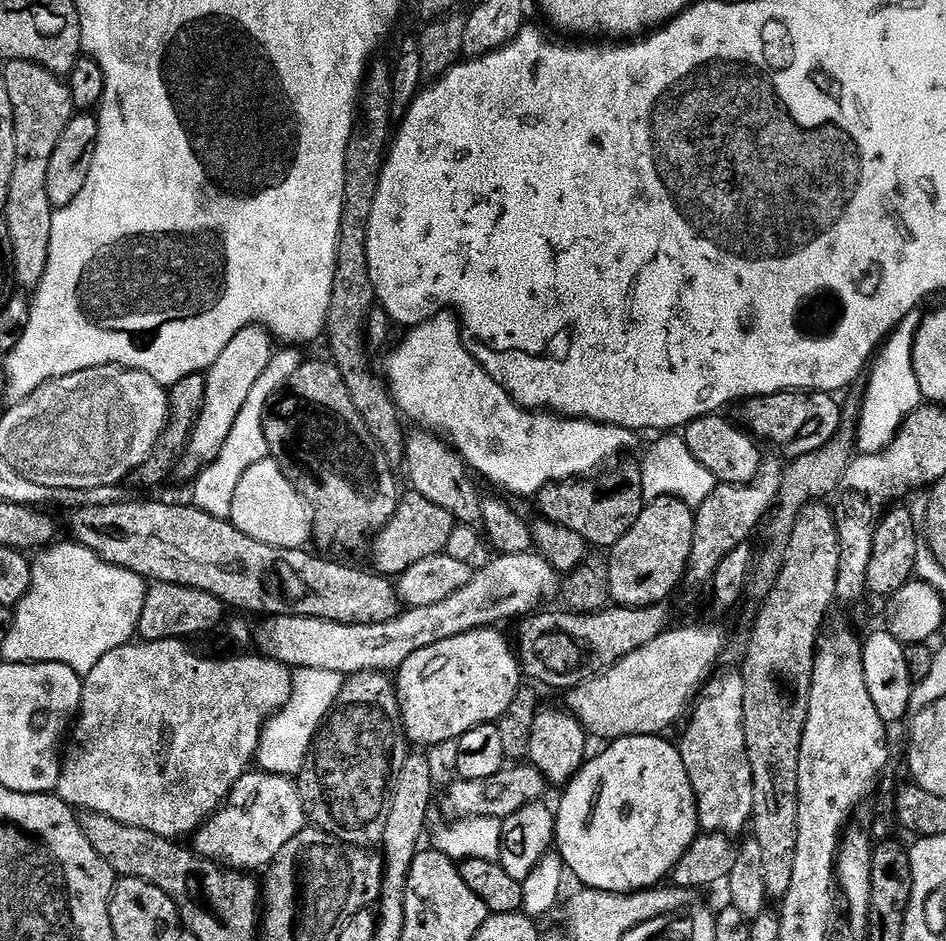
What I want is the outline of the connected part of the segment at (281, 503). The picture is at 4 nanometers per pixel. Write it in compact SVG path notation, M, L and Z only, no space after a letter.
M269 456L263 459L262 462L250 466L250 469L246 470L246 474L242 476L242 481L239 482L238 489L234 494L231 522L240 532L244 532L244 534L272 547L280 547L281 549L303 549L308 544L306 542L313 539L315 533L315 513L311 501L284 471L282 463L273 456Z

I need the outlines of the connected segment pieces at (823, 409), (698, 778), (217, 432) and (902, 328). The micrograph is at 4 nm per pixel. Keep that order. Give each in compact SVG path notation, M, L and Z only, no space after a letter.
M793 390L775 392L769 396L753 396L743 401L743 427L752 436L772 444L793 444L797 453L814 451L826 446L839 428L841 401L831 392Z
M721 671L703 686L694 704L696 717L684 732L684 764L688 767L692 789L696 791L700 824L705 833L735 834L744 827L747 829L755 810L755 779L745 748L744 699L747 686L745 677L736 672Z
M245 330L232 339L230 346L222 350L222 354L207 369L208 385L204 395L204 405L192 432L192 440L188 443L187 453L182 461L182 472L189 478L195 477L205 464L222 450L226 438L230 438L230 430L234 430L234 422L246 402L250 398L250 390L254 390L254 382L270 366L274 355L274 337L267 330Z
M919 315L907 316L882 345L882 352L888 356L877 355L871 365L870 372L873 372L873 376L870 376L871 383L880 384L880 389L870 386L865 392L857 434L857 451L861 455L873 456L875 453L884 452L896 440L911 413L923 405L916 362L912 357L912 351L916 349L916 333L921 323Z

